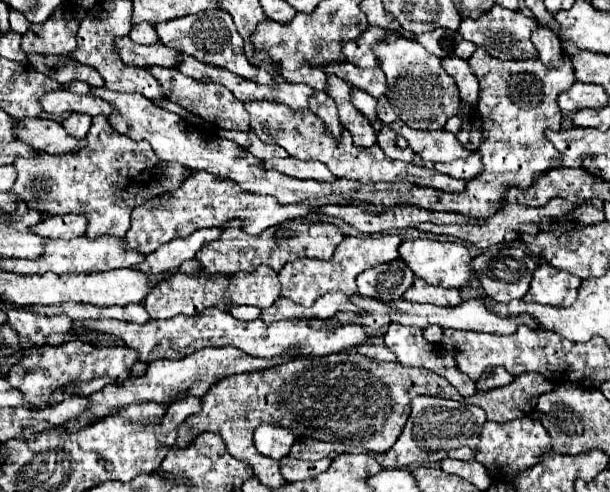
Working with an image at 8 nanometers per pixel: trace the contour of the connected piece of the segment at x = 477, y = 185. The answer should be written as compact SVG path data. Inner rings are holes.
M477 49L473 57L469 59L469 67L473 75L479 81L479 101L477 109L481 113L485 141L479 147L479 153L483 155L483 179L475 179L467 183L467 189L459 195L435 191L431 187L415 187L407 183L357 183L357 181L343 181L343 193L341 197L351 201L363 201L377 207L391 207L391 205L415 205L423 207L427 211L449 211L449 213L461 213L467 217L479 217L485 219L493 215L505 197L505 191L509 187L527 189L533 185L535 177L541 175L547 169L561 167L559 153L555 147L547 141L545 129L559 131L561 125L561 109L557 105L559 93L569 89L577 77L573 63L569 55L561 55L561 67L545 67L539 59L529 61L501 61L493 59L485 53L485 49ZM505 149L505 167L503 163L503 151Z

